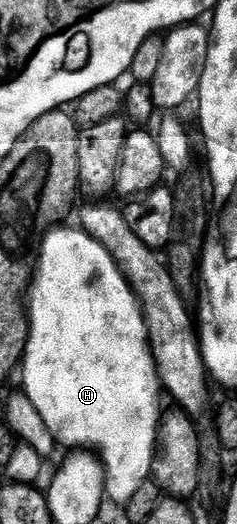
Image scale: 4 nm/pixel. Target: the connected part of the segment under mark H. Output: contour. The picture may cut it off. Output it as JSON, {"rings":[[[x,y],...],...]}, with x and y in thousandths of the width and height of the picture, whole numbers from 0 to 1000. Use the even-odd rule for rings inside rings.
{"rings":[[[270,435],[224,437],[169,464],[169,489],[152,500],[152,517],[127,546],[127,565],[110,574],[127,626],[118,630],[118,660],[101,664],[93,683],[93,706],[101,704],[93,748],[143,773],[143,782],[160,784],[236,845],[257,851],[270,847],[304,849],[287,853],[350,853],[359,859],[401,861],[414,866],[422,884],[439,891],[439,931],[451,954],[460,958],[494,956],[506,968],[523,968],[561,950],[582,929],[641,910],[641,882],[667,857],[667,813],[684,794],[684,779],[675,781],[684,737],[641,687],[641,668],[616,656],[608,599],[595,597],[578,571],[540,548],[540,534],[489,508],[473,489],[376,445],[354,443],[350,435]]]}

